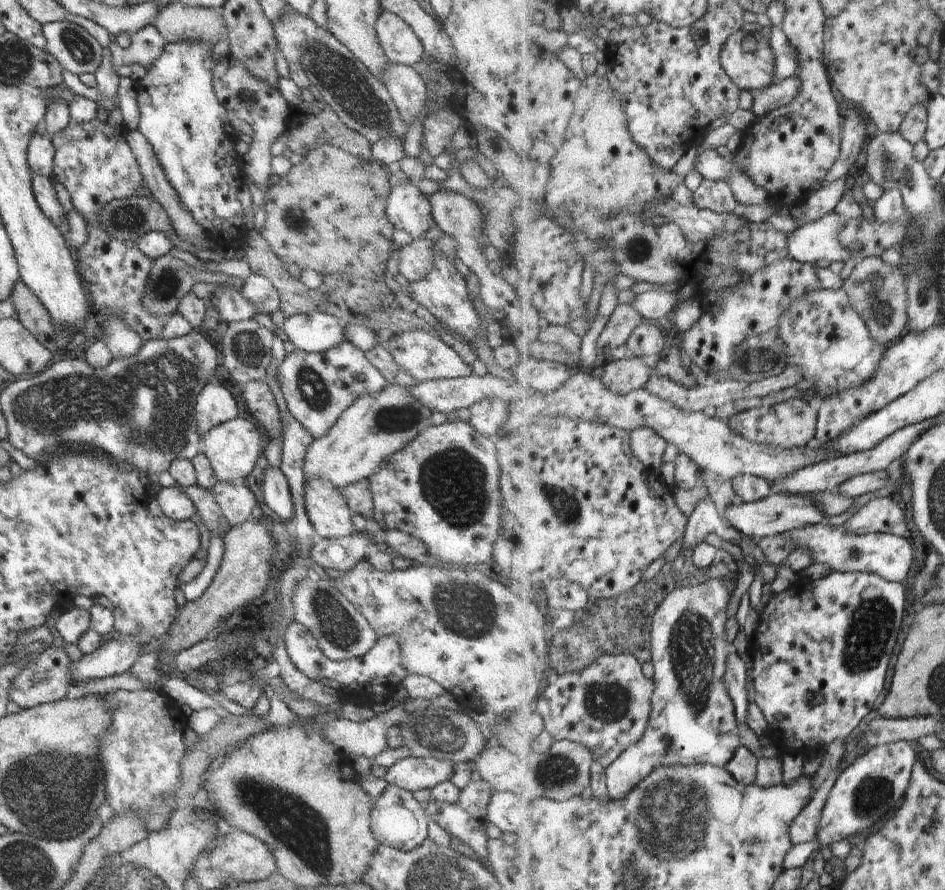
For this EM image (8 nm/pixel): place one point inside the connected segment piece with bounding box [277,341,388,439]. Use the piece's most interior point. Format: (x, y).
(318, 387)

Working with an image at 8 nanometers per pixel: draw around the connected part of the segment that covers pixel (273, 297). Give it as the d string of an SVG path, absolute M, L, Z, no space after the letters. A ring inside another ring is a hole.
M252 273L244 280L240 294L251 301L261 317L269 317L280 308L279 292L267 278Z

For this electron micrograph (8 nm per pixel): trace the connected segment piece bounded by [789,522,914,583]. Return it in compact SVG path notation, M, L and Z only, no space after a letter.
M826 522L816 527L806 527L790 531L791 539L799 540L799 547L811 548L817 562L828 564L833 571L857 573L864 571L876 573L889 581L906 582L910 576L910 568L914 564L914 548L909 537L901 537L890 533L870 533L854 535L843 524L834 526Z

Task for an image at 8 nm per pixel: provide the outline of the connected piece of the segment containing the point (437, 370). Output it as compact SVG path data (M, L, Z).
M426 331L395 333L394 337L384 342L383 348L390 352L401 370L406 370L419 383L434 379L467 377L472 374L472 366L464 363L452 347L444 343L441 338L433 337Z

